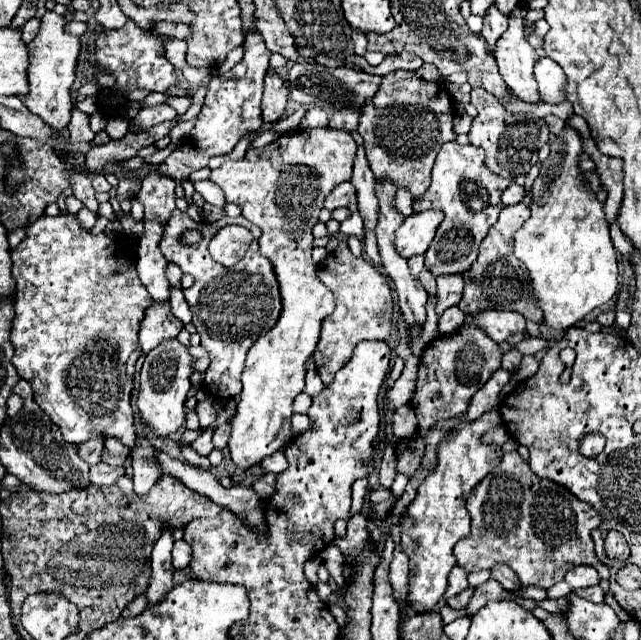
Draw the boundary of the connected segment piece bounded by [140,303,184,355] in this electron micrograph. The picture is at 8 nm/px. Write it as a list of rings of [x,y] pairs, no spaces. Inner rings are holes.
[[[154,305],[146,311],[146,317],[140,325],[140,347],[142,353],[150,353],[166,339],[174,339],[182,331],[182,323],[172,317],[170,305]]]

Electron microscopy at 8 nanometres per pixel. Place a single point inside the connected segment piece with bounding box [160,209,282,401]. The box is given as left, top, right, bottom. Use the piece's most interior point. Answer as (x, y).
(229, 321)

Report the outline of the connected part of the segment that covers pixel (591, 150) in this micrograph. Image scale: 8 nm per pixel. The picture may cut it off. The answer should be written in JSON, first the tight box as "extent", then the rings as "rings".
{"extent":[566,115,624,225],"rings":[[[574,115],[566,123],[576,127],[576,131],[582,135],[582,141],[584,141],[584,153],[590,155],[590,159],[596,163],[596,171],[600,173],[600,181],[608,191],[608,199],[604,203],[606,221],[608,221],[608,225],[612,225],[618,215],[618,209],[622,203],[622,191],[624,191],[624,187],[622,187],[622,161],[598,153],[598,147],[594,145],[594,139],[590,137],[590,129],[586,129],[586,121],[582,121],[582,117]]]}

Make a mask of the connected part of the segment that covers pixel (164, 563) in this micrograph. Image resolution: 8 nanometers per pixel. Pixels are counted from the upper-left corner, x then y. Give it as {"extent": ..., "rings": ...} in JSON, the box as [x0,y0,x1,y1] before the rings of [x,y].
{"extent":[146,529,174,607],"rings":[[[164,529],[162,537],[156,541],[152,549],[152,575],[150,575],[150,585],[146,589],[146,599],[148,607],[160,603],[166,593],[174,587],[172,581],[172,563],[170,563],[170,551],[172,551],[172,531]]]}

